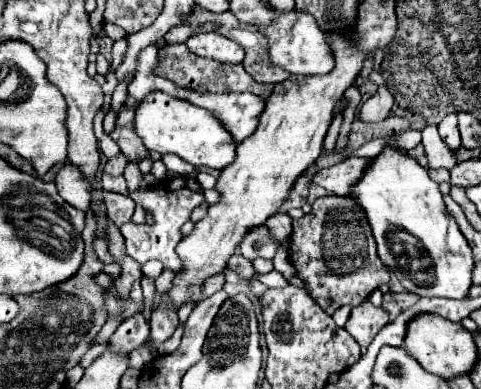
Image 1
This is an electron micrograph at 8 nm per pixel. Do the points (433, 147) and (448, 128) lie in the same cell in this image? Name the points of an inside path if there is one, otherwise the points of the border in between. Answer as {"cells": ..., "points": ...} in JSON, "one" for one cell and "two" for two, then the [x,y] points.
{"cells":"two","points":[[437,126],[441,140],[447,145],[447,148],[456,151]]}

